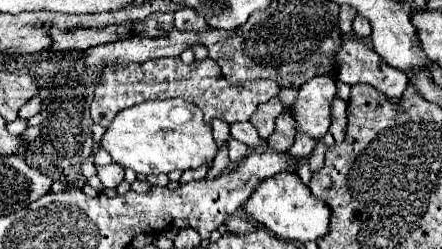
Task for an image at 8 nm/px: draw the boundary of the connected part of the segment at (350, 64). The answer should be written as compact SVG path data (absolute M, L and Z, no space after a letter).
M344 37L340 51L334 55L338 67L338 79L354 85L368 83L378 91L386 93L394 101L400 99L408 85L408 75L392 69L374 49L370 49L364 41Z

